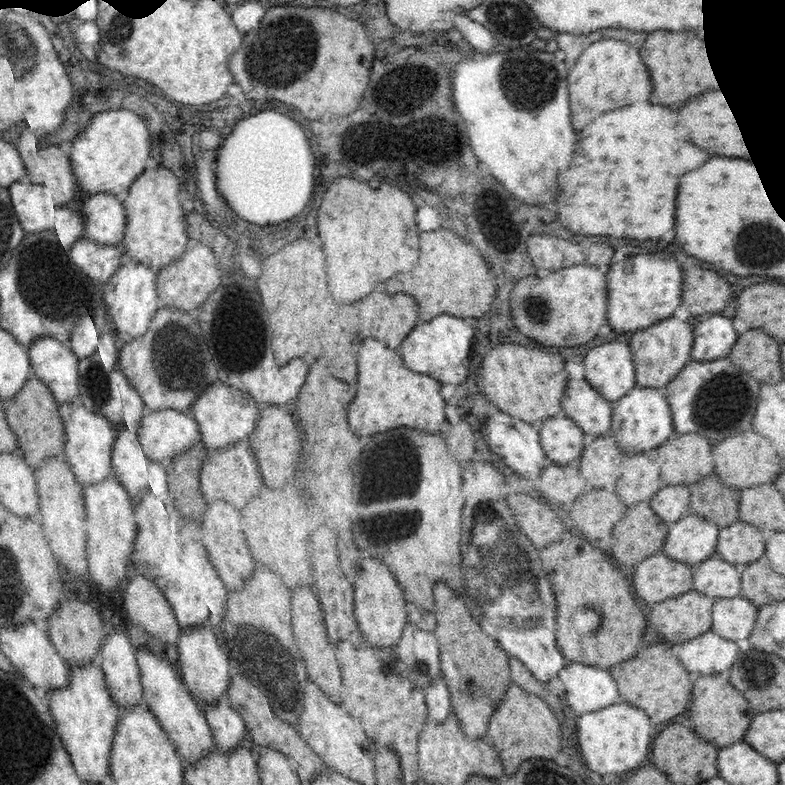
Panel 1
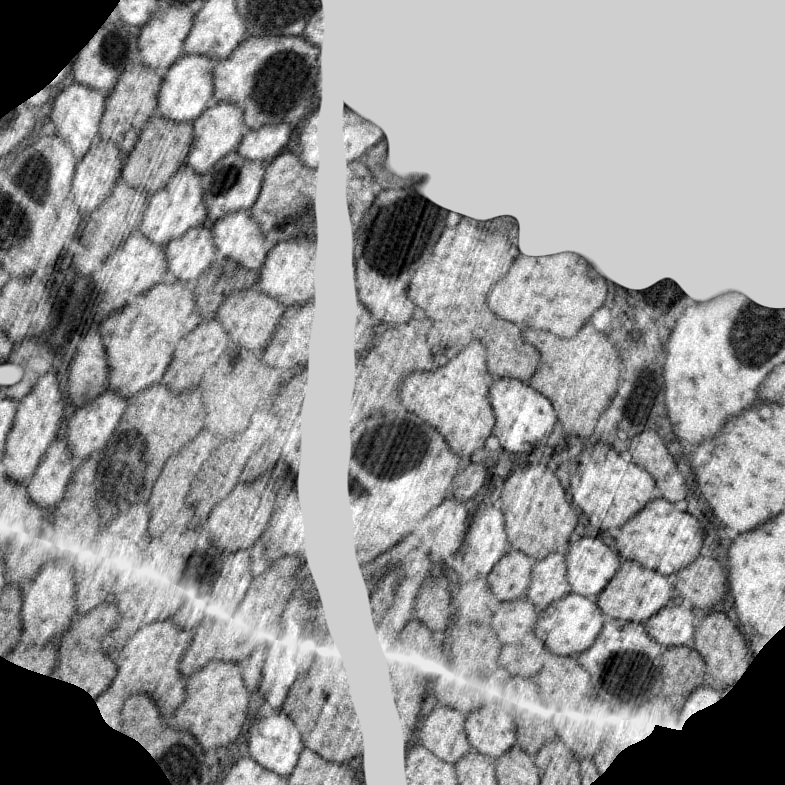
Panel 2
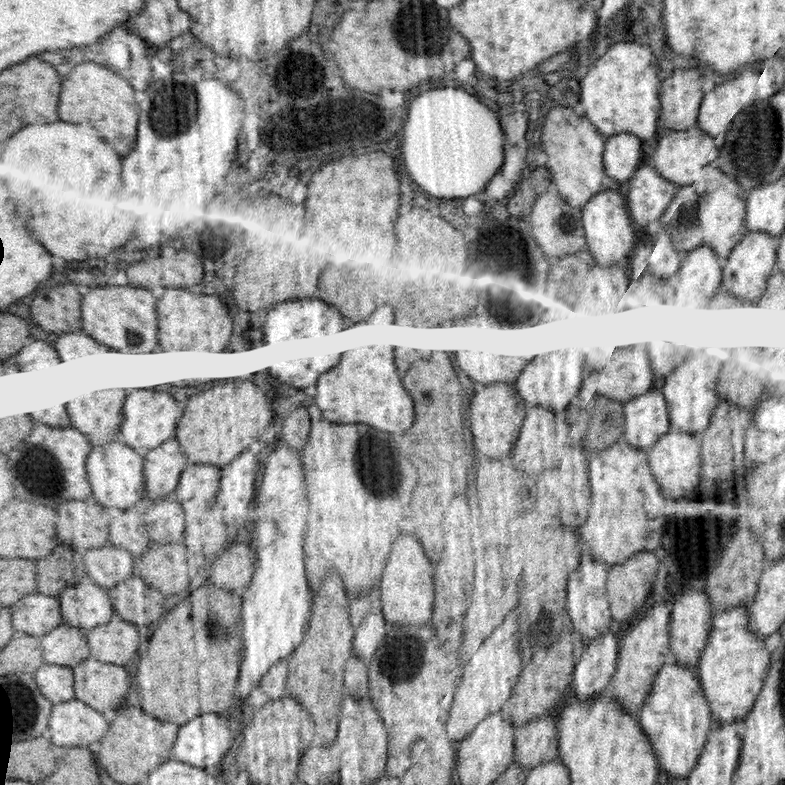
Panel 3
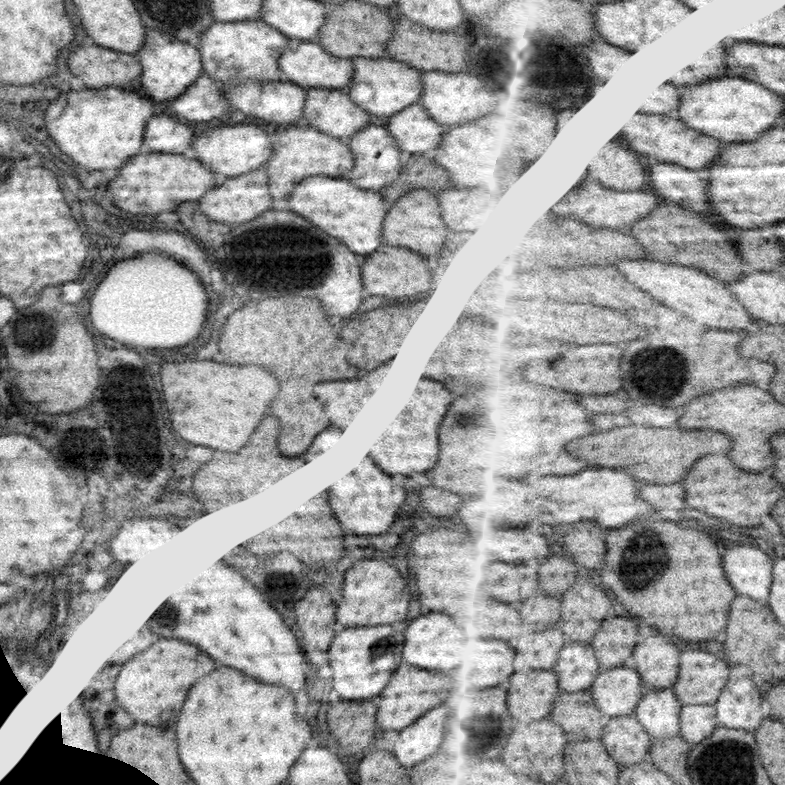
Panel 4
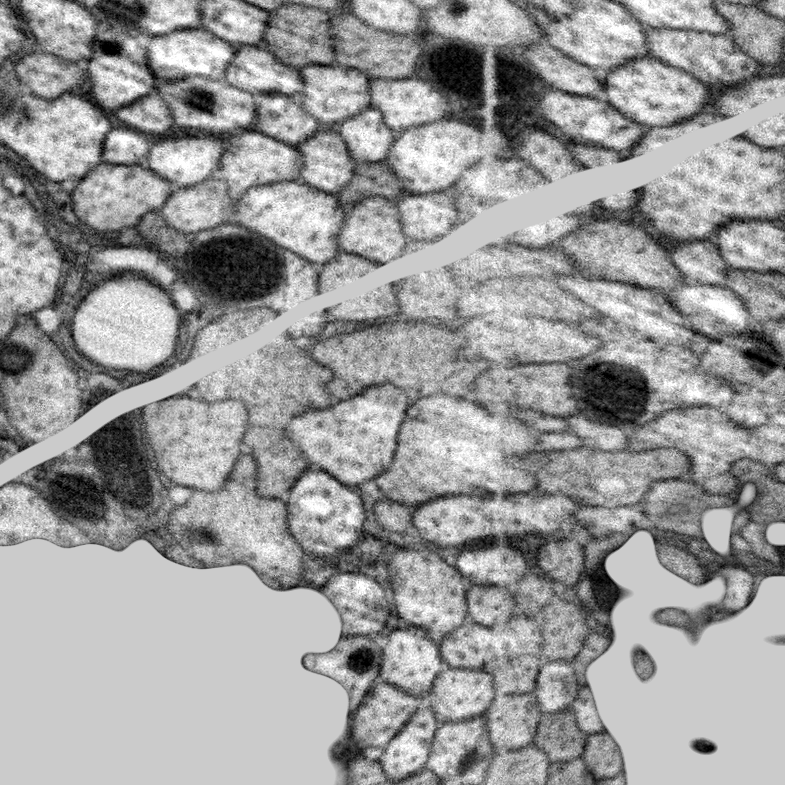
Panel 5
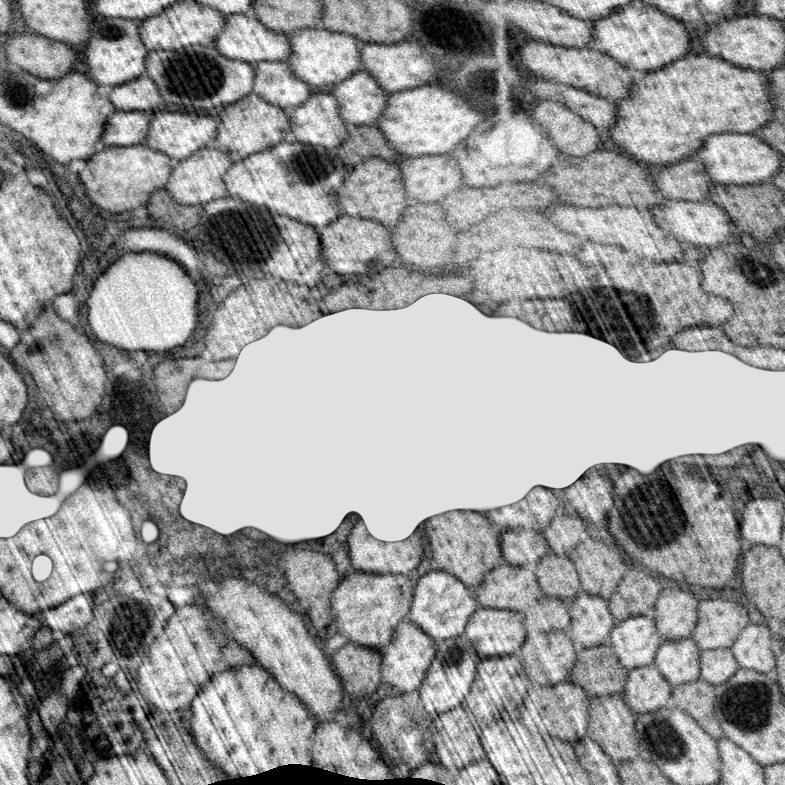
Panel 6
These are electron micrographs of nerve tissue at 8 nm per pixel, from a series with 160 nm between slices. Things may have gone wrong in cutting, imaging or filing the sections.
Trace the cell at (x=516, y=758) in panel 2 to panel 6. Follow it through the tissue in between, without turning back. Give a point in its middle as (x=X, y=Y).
(x=647, y=691)

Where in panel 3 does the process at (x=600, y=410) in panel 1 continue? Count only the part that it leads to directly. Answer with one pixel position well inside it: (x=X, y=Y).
(x=164, y=464)

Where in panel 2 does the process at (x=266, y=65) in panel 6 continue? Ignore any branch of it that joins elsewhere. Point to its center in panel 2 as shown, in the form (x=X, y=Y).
(x=233, y=183)

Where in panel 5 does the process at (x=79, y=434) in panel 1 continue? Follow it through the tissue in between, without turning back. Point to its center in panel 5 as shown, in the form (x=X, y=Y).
(x=330, y=94)

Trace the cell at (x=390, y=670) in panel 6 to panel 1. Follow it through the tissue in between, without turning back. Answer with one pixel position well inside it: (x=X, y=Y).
(x=659, y=353)

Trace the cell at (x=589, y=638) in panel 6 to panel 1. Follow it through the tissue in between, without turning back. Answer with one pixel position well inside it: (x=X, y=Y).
(x=671, y=506)

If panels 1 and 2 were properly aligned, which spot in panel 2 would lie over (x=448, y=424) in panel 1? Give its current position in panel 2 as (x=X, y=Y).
(x=459, y=468)

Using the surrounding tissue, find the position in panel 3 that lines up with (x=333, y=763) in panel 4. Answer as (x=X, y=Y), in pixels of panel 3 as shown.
(x=26, y=288)

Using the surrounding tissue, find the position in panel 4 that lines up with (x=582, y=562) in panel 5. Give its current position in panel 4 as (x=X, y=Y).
(x=611, y=546)

